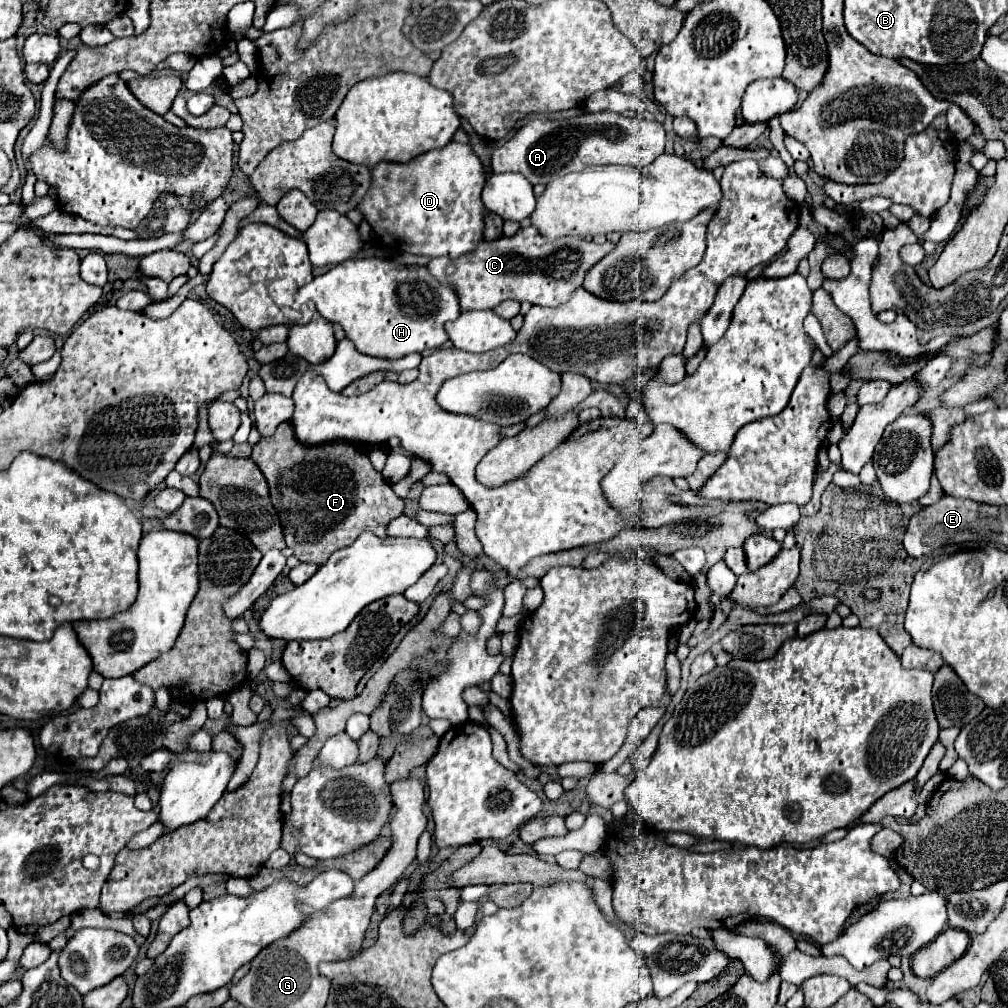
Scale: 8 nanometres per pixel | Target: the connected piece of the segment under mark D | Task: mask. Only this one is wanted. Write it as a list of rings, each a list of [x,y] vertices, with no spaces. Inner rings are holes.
[[[447,143],[443,149],[435,149],[429,153],[423,153],[409,163],[379,163],[371,169],[373,181],[371,187],[361,201],[359,209],[363,211],[365,219],[375,229],[375,235],[385,243],[387,247],[395,247],[397,251],[407,251],[413,255],[427,255],[427,257],[459,257],[469,251],[483,239],[483,213],[485,205],[481,201],[481,189],[485,185],[483,167],[479,157],[469,149],[469,145],[463,143]]]

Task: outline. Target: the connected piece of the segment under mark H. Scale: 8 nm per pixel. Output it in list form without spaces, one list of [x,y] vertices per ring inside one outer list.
[[[377,257],[351,259],[331,267],[305,285],[305,295],[317,305],[321,317],[343,327],[357,351],[385,359],[441,347],[449,339],[443,325],[461,313],[455,289],[435,281],[425,267],[407,267]]]

